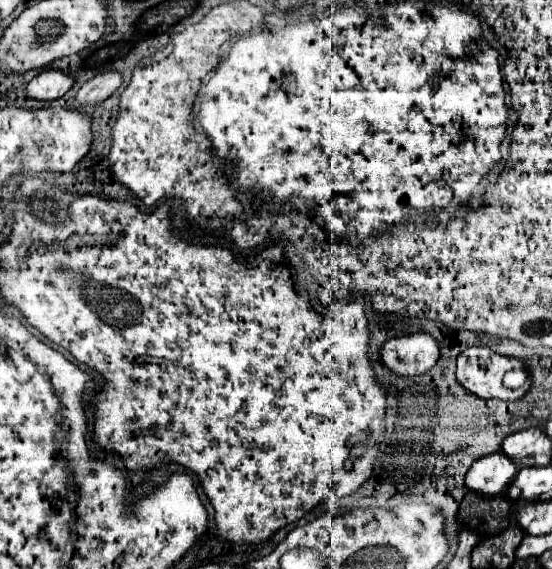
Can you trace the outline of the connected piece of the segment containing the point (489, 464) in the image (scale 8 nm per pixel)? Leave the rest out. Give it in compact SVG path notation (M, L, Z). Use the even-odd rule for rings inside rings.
M500 452L482 456L466 472L466 490L478 492L482 496L496 496L508 488L516 472L518 468Z

